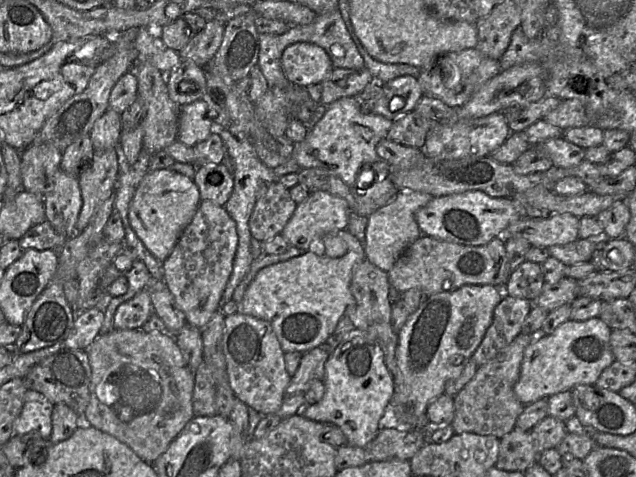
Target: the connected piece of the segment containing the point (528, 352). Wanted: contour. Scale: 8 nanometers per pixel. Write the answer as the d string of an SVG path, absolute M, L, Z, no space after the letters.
M599 318L570 320L551 334L538 334L525 349L514 393L525 406L539 399L571 390L576 385L593 385L601 372L613 363L611 329Z

